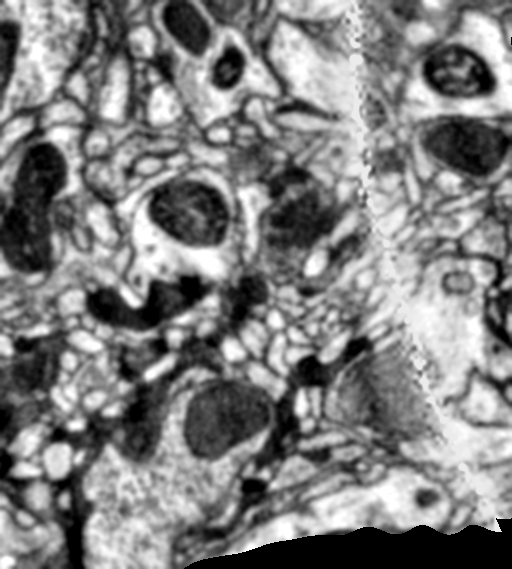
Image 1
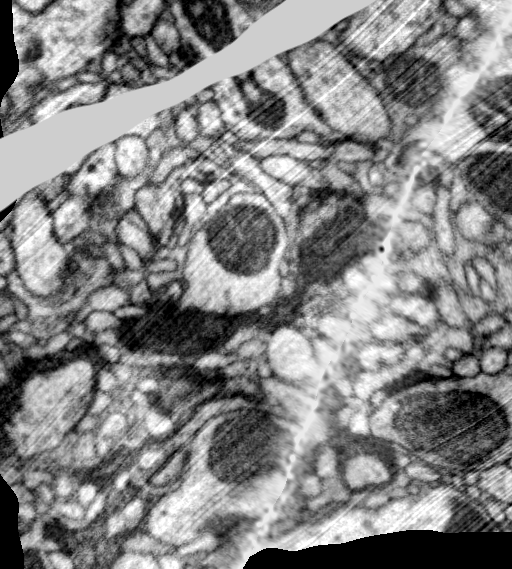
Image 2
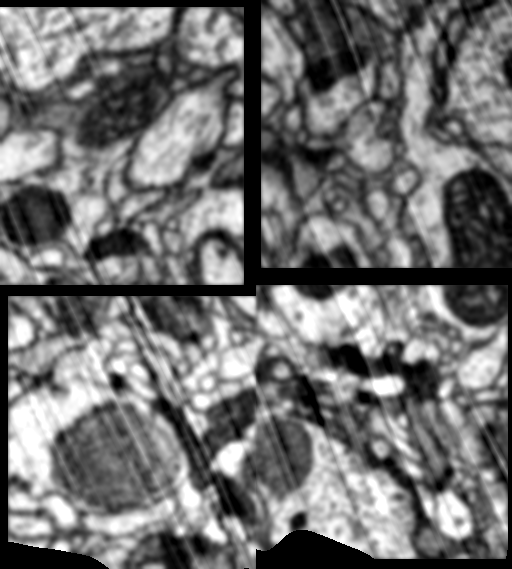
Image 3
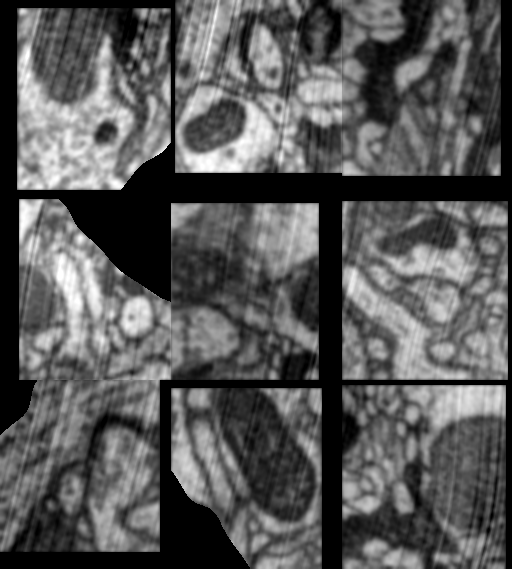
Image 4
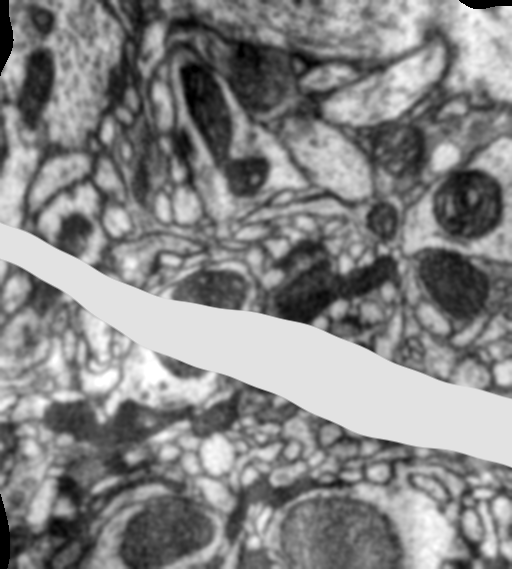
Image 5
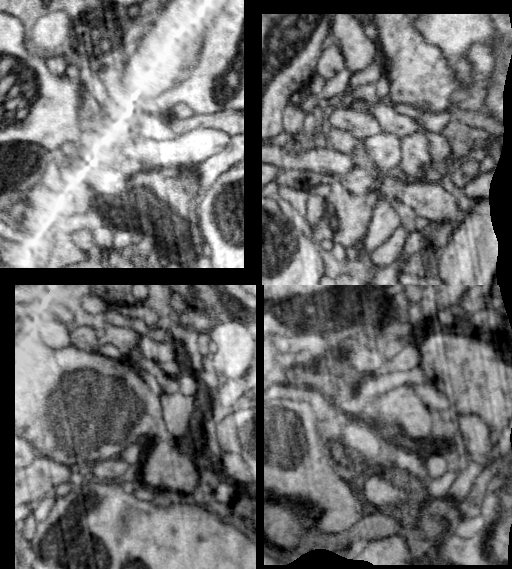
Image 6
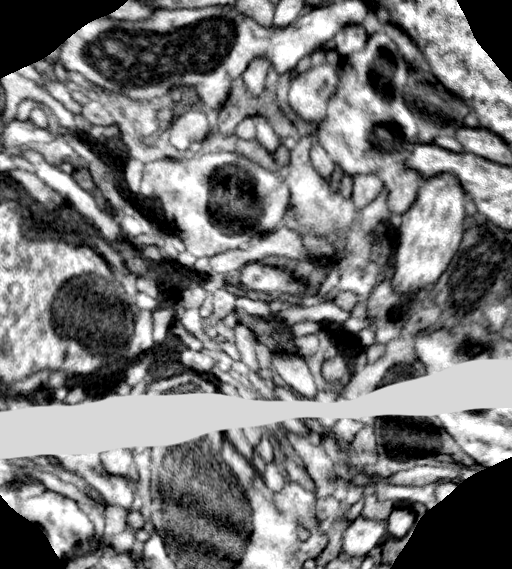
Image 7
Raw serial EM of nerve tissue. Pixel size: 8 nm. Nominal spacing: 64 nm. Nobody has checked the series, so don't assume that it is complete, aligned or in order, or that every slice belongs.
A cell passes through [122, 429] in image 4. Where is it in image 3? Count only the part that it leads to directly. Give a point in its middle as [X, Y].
[206, 34]

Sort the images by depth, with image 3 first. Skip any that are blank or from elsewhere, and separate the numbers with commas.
3, 4, 7, 1, 5, 2, 6

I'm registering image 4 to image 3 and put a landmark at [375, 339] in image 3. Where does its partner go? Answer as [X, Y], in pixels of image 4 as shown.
[378, 20]

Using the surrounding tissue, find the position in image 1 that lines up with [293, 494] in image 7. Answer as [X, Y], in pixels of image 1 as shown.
[426, 275]

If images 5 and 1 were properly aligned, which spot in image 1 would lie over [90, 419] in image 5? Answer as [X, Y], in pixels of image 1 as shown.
[124, 300]

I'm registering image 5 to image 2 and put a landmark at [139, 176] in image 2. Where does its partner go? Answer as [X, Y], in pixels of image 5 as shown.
[115, 233]

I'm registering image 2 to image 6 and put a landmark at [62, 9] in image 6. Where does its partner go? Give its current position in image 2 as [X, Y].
[444, 55]

